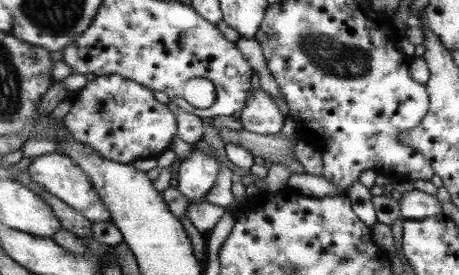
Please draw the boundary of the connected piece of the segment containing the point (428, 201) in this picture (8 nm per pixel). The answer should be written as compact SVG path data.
M406 191L398 203L405 220L424 220L443 212L443 206L437 197L424 191Z

